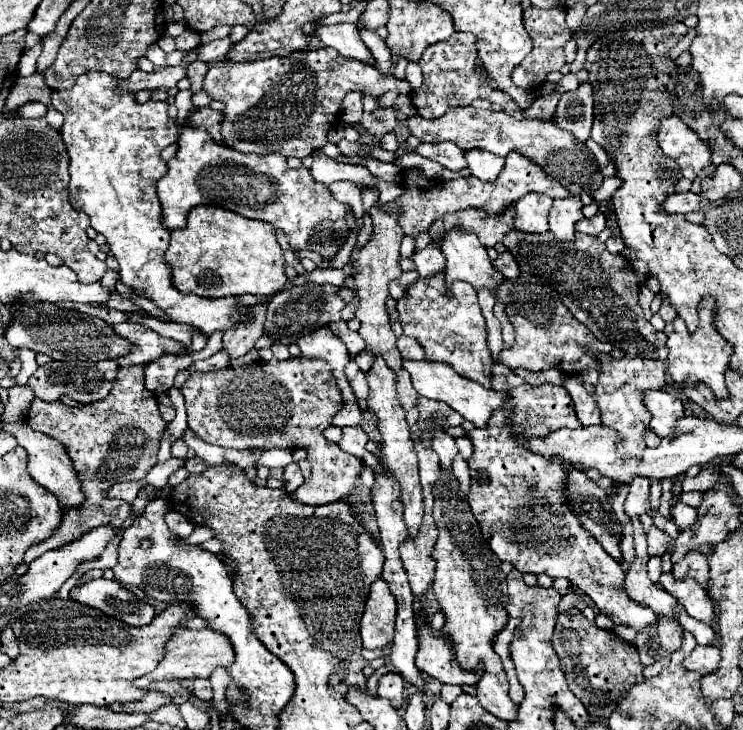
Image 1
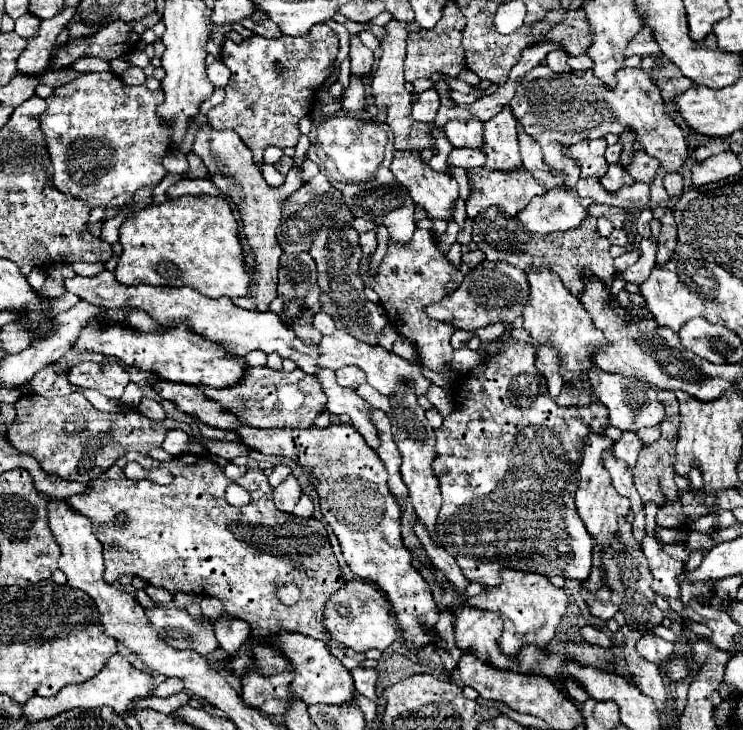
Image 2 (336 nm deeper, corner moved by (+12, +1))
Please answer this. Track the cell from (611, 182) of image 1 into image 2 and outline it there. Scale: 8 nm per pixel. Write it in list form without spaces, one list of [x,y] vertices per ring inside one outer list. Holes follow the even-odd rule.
[[[616,164],[616,166],[610,166],[610,168],[608,168],[608,172],[600,178],[600,182],[602,182],[602,186],[604,186],[606,190],[616,192],[616,190],[620,190],[622,186],[630,186],[634,180],[632,180],[632,176],[628,174],[628,170],[626,170],[624,166]]]

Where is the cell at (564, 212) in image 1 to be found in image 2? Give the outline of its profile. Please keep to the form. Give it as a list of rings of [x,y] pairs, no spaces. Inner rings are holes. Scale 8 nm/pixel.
[[[536,66],[524,74],[518,84],[510,108],[518,122],[524,126],[524,132],[528,132],[528,136],[540,144],[544,162],[568,176],[564,184],[568,188],[576,186],[580,178],[580,166],[570,156],[564,156],[564,148],[586,138],[602,138],[608,132],[634,132],[636,140],[644,144],[646,154],[658,158],[662,168],[668,172],[678,172],[678,168],[684,166],[688,158],[688,146],[682,130],[666,114],[660,90],[652,84],[650,76],[642,68],[622,68],[618,70],[616,80],[618,82],[614,88],[592,86],[572,72],[556,74],[548,66]]]

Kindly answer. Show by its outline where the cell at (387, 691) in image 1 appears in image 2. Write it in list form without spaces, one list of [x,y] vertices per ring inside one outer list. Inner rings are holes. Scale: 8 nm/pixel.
[[[358,666],[358,668],[354,668],[350,674],[352,674],[352,678],[354,678],[356,690],[358,690],[360,694],[364,694],[366,698],[370,698],[370,700],[376,702],[376,700],[378,700],[378,698],[376,698],[376,678],[378,678],[376,670]]]

